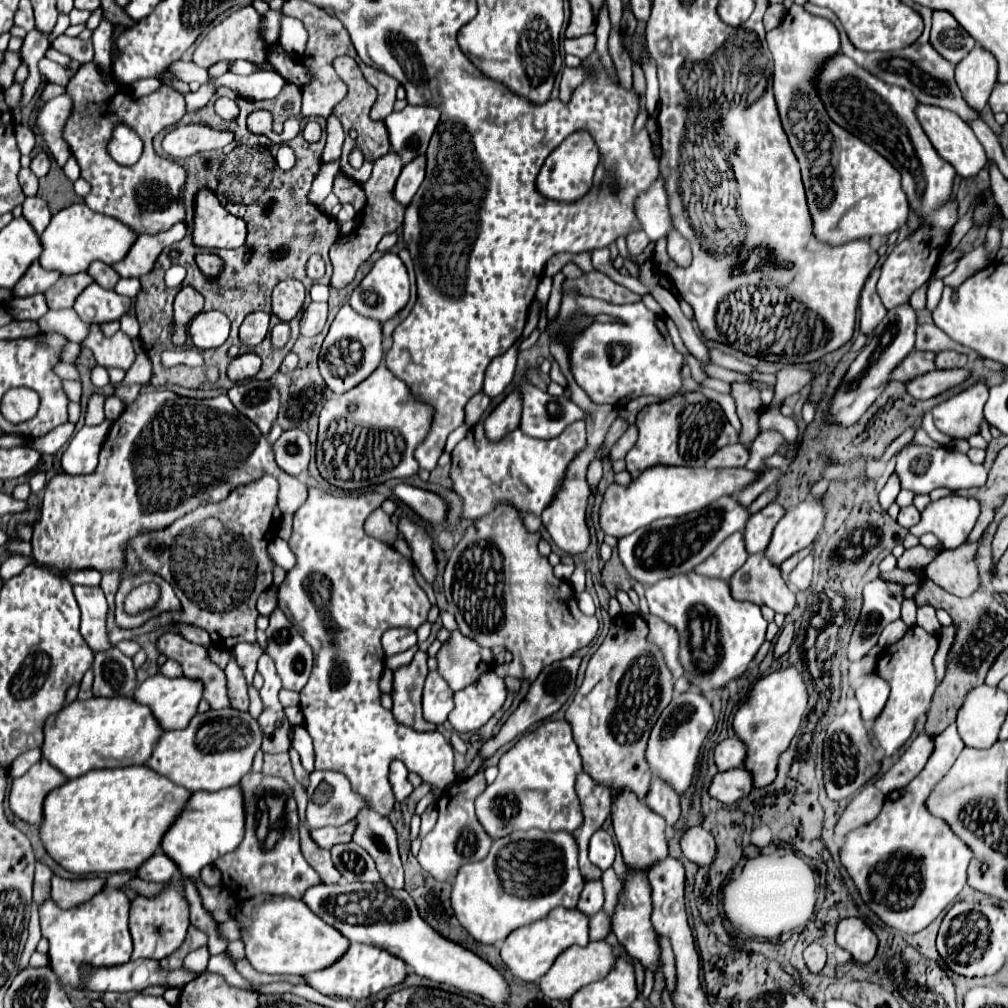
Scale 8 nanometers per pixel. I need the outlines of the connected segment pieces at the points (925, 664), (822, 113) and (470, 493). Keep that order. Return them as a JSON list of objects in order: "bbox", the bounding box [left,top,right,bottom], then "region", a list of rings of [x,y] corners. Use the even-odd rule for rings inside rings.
[{"bbox":[873,625,937,757],"region":[[[913,625],[909,631],[899,639],[899,643],[893,643],[889,647],[895,647],[895,651],[883,651],[877,659],[877,675],[883,677],[889,687],[891,695],[879,713],[879,719],[873,723],[873,735],[885,749],[887,757],[891,757],[913,733],[915,721],[919,715],[923,715],[931,703],[933,691],[935,691],[935,667],[933,667],[933,655],[937,651],[937,637],[929,635],[925,629]]]},{"bbox":[767,5,909,245],"region":[[[791,5],[781,25],[767,33],[767,45],[775,59],[775,73],[773,73],[775,101],[777,101],[779,117],[789,137],[791,149],[797,161],[801,163],[801,175],[807,191],[809,211],[813,215],[815,237],[831,245],[843,245],[855,239],[869,239],[871,235],[889,235],[897,231],[907,221],[907,215],[909,215],[909,203],[901,189],[901,175],[887,159],[883,159],[883,155],[879,155],[861,139],[841,129],[837,123],[833,123],[815,91],[815,75],[819,67],[839,51],[837,27],[823,17],[811,15],[801,5]],[[833,141],[837,141],[839,147],[833,149]]]},{"bbox":[449,421,583,519],"region":[[[583,421],[569,425],[559,437],[549,441],[523,435],[523,431],[519,429],[499,441],[491,441],[485,437],[483,423],[477,423],[473,427],[473,433],[467,435],[451,453],[449,477],[453,481],[453,491],[461,497],[463,503],[461,519],[479,519],[481,515],[489,513],[499,501],[515,505],[523,515],[541,515],[541,511],[551,503],[551,499],[559,491],[567,465],[583,447]]]}]

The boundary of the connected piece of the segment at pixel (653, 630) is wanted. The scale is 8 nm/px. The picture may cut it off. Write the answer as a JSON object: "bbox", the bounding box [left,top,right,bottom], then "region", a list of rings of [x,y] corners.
{"bbox":[649,615,683,679],"region":[[[649,615],[649,639],[661,647],[665,655],[665,663],[671,669],[673,677],[679,679],[683,675],[683,665],[679,663],[679,633],[663,619]]]}

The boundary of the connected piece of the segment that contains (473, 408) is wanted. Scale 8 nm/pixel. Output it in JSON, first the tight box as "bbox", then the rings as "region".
{"bbox":[465,393,491,427],"region":[[[485,393],[473,395],[471,401],[469,401],[467,407],[465,407],[465,423],[467,423],[469,427],[473,427],[473,425],[483,417],[483,413],[485,413],[487,407],[489,407],[489,403],[491,403],[491,399],[489,399]]]}

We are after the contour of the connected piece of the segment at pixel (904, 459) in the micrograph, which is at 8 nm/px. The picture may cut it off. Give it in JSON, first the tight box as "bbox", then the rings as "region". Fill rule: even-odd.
{"bbox":[897,445,987,493],"region":[[[907,445],[897,457],[897,475],[901,479],[901,487],[911,489],[913,493],[931,493],[937,487],[949,489],[971,489],[981,487],[987,481],[987,469],[983,465],[975,465],[967,455],[953,453],[947,447],[921,447]]]}

